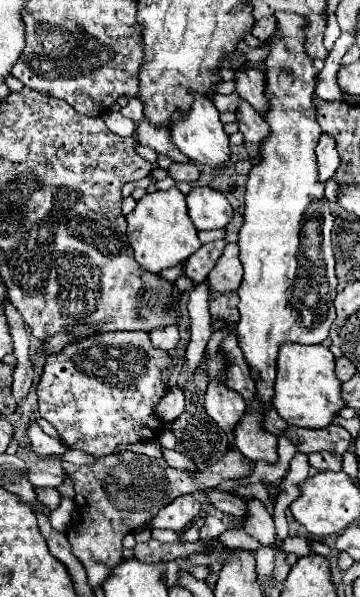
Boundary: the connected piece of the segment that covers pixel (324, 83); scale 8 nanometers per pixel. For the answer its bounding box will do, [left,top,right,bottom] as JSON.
[316,57,342,99]

